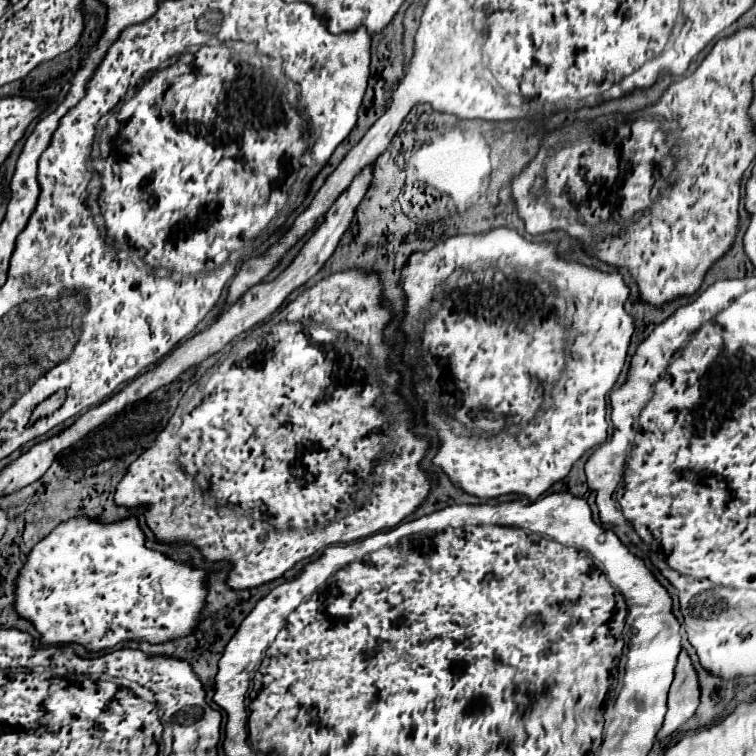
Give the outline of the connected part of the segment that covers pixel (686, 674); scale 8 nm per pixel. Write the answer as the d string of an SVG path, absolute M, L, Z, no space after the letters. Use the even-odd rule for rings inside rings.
M681 650L675 666L675 678L669 690L669 700L667 700L667 714L665 722L657 734L659 740L675 732L679 726L683 726L693 714L695 708L699 706L699 684L697 684L697 674L691 666L691 660L685 650Z

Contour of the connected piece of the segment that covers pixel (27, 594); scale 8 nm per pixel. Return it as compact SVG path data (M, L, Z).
M75 516L71 520L61 522L55 530L51 530L43 540L39 540L33 550L29 552L23 568L19 570L17 578L15 578L15 602L13 602L13 610L17 612L17 616L21 616L23 620L31 622L33 628L39 632L41 636L41 644L79 644L85 648L85 652L89 654L99 654L103 650L115 648L121 642L149 642L149 644L165 644L171 640L179 640L179 638L187 638L191 636L199 622L203 620L203 612L207 608L207 580L209 580L209 570L205 568L195 568L191 564L191 560L173 560L167 554L159 552L159 550L151 550L145 546L145 534L139 526L137 516L129 516L117 522L101 522L89 516Z

